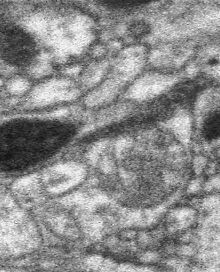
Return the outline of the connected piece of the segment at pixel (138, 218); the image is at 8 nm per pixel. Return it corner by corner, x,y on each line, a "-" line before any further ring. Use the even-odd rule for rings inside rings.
176,98
177,103
164,112
166,116
146,122
144,126
126,126
126,130
118,134
94,138
90,144
85,141
84,146
78,148
89,166
86,180
64,195
45,198
30,210
45,247
88,251
110,234
118,235
128,228
150,230
162,225
164,215
180,202
187,182
193,177
190,166
194,117
189,100
-
54,204
68,211
78,223
76,240
60,238
46,225
42,216
48,206

